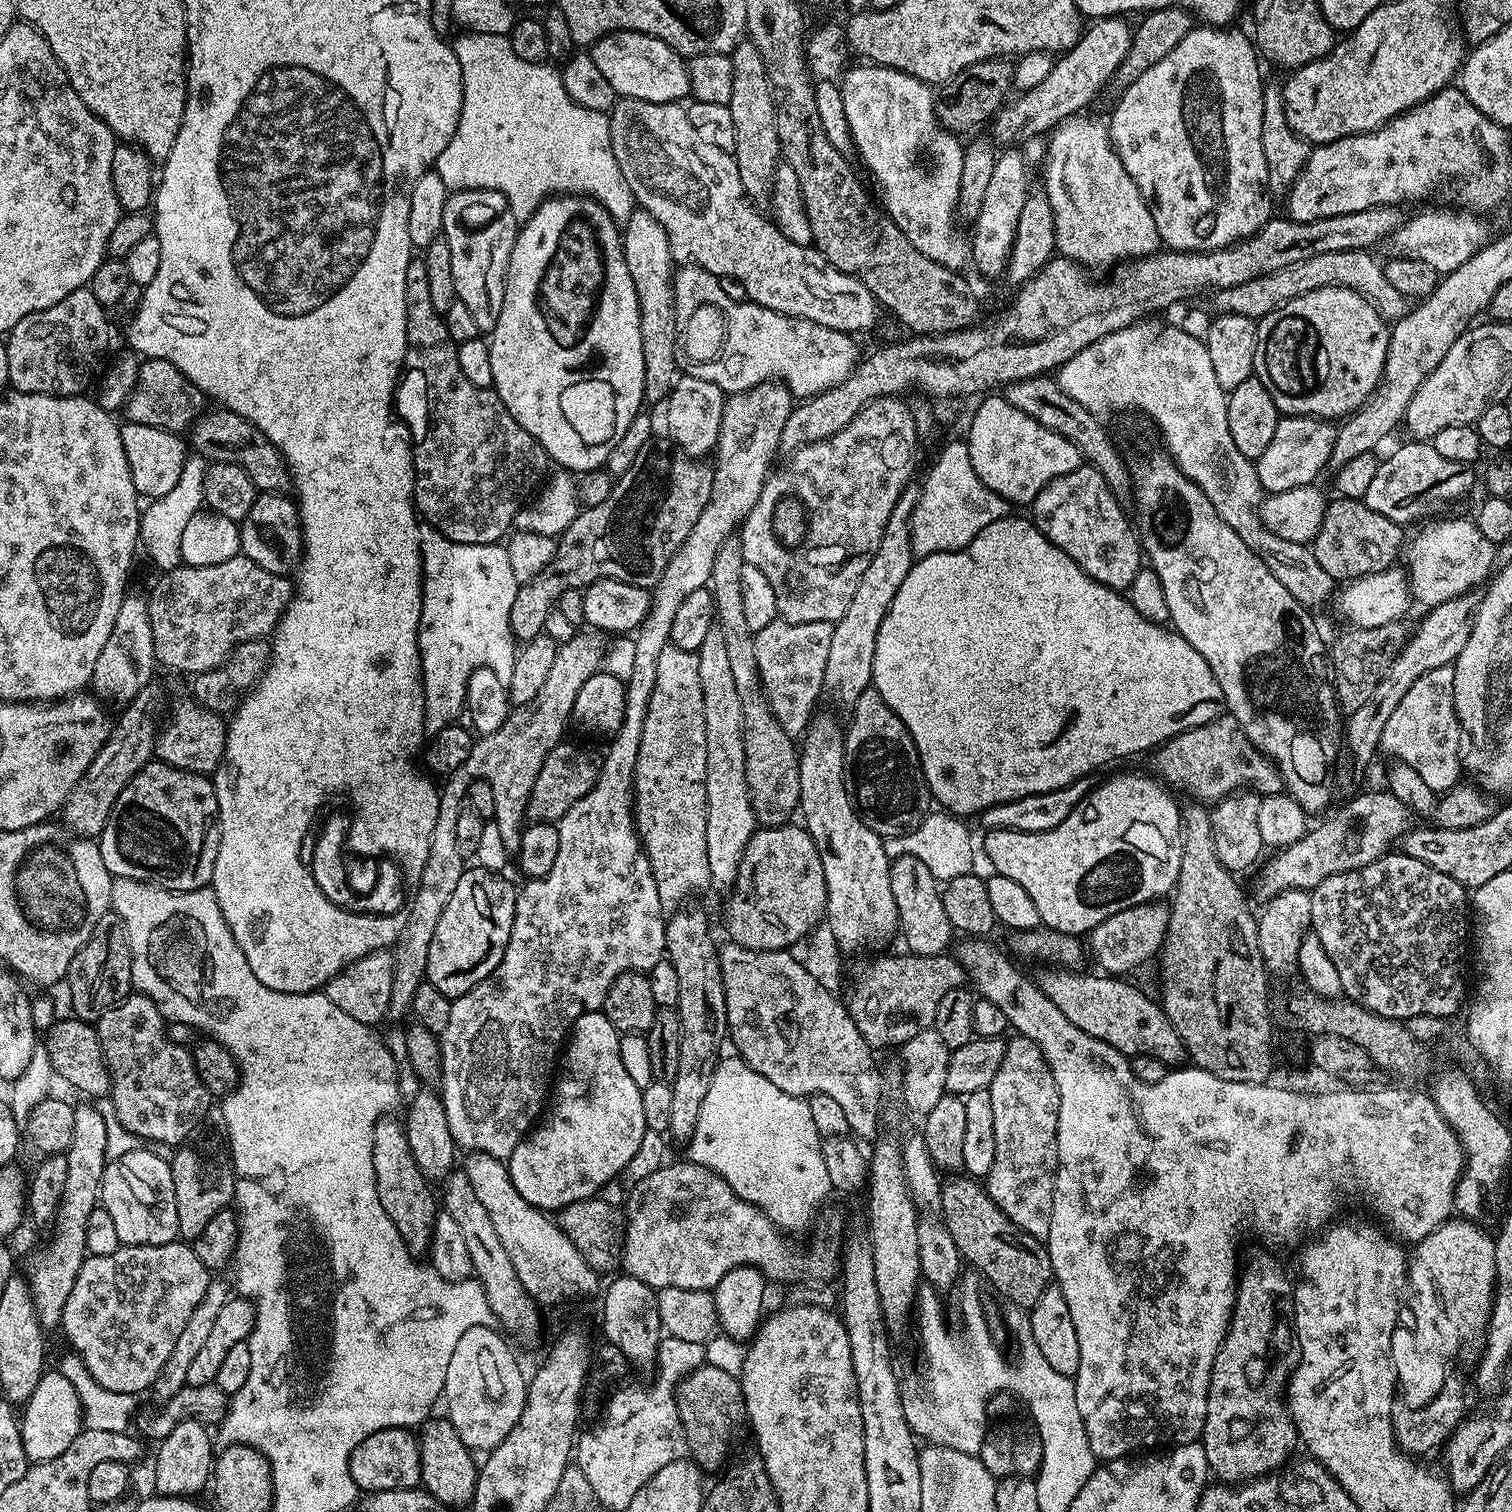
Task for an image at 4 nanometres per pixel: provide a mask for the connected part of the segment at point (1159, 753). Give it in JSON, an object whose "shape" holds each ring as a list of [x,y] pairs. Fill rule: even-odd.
{"shape":[[[1231,714],[1178,734],[1155,749],[1150,759],[1151,775],[1163,781],[1169,789],[1185,792],[1188,798],[1205,806],[1215,805],[1231,792],[1241,790],[1254,792],[1259,797],[1285,791],[1284,779],[1276,765],[1258,751],[1250,738],[1246,738],[1242,726],[1238,726]]]}

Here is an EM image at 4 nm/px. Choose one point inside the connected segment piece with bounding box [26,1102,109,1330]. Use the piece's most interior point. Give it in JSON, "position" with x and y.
{"position":[51,1271]}

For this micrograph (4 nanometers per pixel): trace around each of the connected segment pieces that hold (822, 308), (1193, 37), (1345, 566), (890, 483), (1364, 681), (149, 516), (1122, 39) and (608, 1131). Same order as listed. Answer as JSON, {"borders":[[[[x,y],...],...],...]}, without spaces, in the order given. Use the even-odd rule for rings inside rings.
{"borders":[[[[620,98],[612,107],[608,125],[614,156],[618,158],[618,166],[626,178],[626,186],[630,186],[637,205],[649,212],[662,230],[666,230],[672,259],[677,265],[697,264],[715,276],[738,278],[738,282],[746,286],[751,303],[787,316],[818,322],[849,334],[875,326],[882,308],[872,291],[857,276],[835,268],[815,246],[798,246],[787,240],[744,192],[735,155],[705,142],[694,131],[694,126],[690,126],[687,107],[679,103],[659,104]]],[[[1194,26],[1170,54],[1160,62],[1154,62],[1144,74],[1139,75],[1119,93],[1120,101],[1112,112],[1112,120],[1110,119],[1112,145],[1116,147],[1118,158],[1122,158],[1122,166],[1126,166],[1126,174],[1134,178],[1138,190],[1147,200],[1148,209],[1151,210],[1160,231],[1160,243],[1165,249],[1174,252],[1213,252],[1230,244],[1237,244],[1247,236],[1253,236],[1273,219],[1274,197],[1268,190],[1266,154],[1262,154],[1262,98],[1265,81],[1260,80],[1262,60],[1257,46],[1253,37],[1248,32],[1247,34],[1239,32],[1236,26]]],[[[1333,499],[1324,512],[1324,521],[1310,547],[1318,566],[1332,576],[1333,581],[1357,580],[1366,574],[1393,567],[1401,559],[1406,544],[1405,529],[1390,518],[1370,510],[1363,500]]],[[[883,396],[867,404],[845,428],[838,430],[838,434],[834,434],[829,440],[819,440],[802,446],[797,452],[793,452],[787,457],[788,465],[785,468],[777,467],[769,475],[768,480],[762,486],[762,494],[758,498],[758,502],[754,502],[754,510],[750,510],[750,514],[738,529],[738,539],[744,555],[744,563],[758,566],[758,570],[762,570],[762,574],[766,574],[770,586],[774,586],[774,598],[778,598],[779,619],[786,622],[832,624],[840,620],[842,614],[846,614],[850,601],[854,599],[854,593],[858,591],[858,582],[862,582],[862,574],[866,574],[866,566],[870,566],[870,558],[874,558],[874,554],[878,554],[878,542],[882,542],[882,530],[886,530],[886,522],[890,522],[890,510],[894,510],[904,487],[913,483],[912,471],[916,468],[916,443],[918,443],[918,437],[909,401],[898,396]]],[[[1392,620],[1386,626],[1374,626],[1373,628],[1354,628],[1349,627],[1348,632],[1344,632],[1336,641],[1330,644],[1330,679],[1336,689],[1336,701],[1340,704],[1341,713],[1347,714],[1366,706],[1366,698],[1378,686],[1378,682],[1384,679],[1384,671],[1398,658],[1398,654],[1408,641],[1410,628],[1407,623]]],[[[189,454],[182,466],[182,475],[178,483],[169,492],[155,497],[152,504],[143,509],[140,513],[140,544],[142,552],[152,559],[152,564],[160,568],[161,573],[169,572],[184,564],[182,558],[182,529],[194,518],[196,512],[201,511],[205,503],[203,496],[203,482],[206,477],[206,470],[209,461],[203,460],[201,456]]],[[[1117,15],[1089,23],[1089,28],[1087,25],[1081,31],[1080,41],[1053,63],[1050,78],[1046,78],[1030,91],[1017,95],[1016,101],[1013,99],[996,113],[990,124],[993,132],[991,135],[1001,145],[1004,143],[1004,146],[1012,146],[1023,132],[1028,136],[1036,136],[1039,132],[1048,134],[1067,116],[1083,113],[1087,109],[1084,107],[1094,103],[1096,95],[1107,84],[1111,85],[1115,81],[1116,71],[1131,49],[1134,28],[1124,20],[1127,19]]],[[[603,1011],[587,1012],[572,1023],[550,1096],[548,1121],[520,1140],[506,1161],[515,1189],[533,1207],[559,1210],[570,1206],[570,1202],[593,1199],[599,1188],[606,1187],[615,1176],[617,1179],[623,1173],[626,1162],[634,1158],[642,1138],[650,1131],[648,1116],[644,1113],[645,1093],[634,1086],[630,1073],[622,1066],[622,1053],[618,1051],[621,1035]]]]}

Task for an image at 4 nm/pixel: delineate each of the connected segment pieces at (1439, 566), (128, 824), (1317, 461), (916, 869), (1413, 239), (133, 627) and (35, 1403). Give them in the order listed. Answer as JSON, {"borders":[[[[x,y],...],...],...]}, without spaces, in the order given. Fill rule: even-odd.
{"borders":[[[[1475,519],[1444,520],[1441,524],[1422,529],[1413,540],[1411,537],[1406,544],[1406,560],[1407,556],[1406,575],[1412,599],[1417,605],[1421,604],[1421,609],[1427,610],[1442,602],[1450,602],[1450,598],[1461,596],[1464,592],[1479,589],[1479,584],[1483,585],[1493,575],[1492,563],[1497,563],[1498,548],[1490,542],[1490,538],[1482,538],[1482,530],[1478,530]]],[[[149,762],[118,794],[98,843],[113,878],[134,878],[171,892],[209,887],[220,845],[215,783],[198,772]]],[[[1281,415],[1270,446],[1266,446],[1265,452],[1254,461],[1261,489],[1271,494],[1316,484],[1320,471],[1328,468],[1328,459],[1334,450],[1336,429],[1335,423],[1322,420],[1319,416]]],[[[899,856],[890,863],[890,888],[894,893],[895,905],[899,912],[899,933],[904,938],[908,948],[907,951],[915,956],[939,956],[943,955],[954,937],[952,923],[943,909],[941,900],[941,887],[939,881],[932,875],[929,867],[920,858],[910,856]]],[[[1455,207],[1432,208],[1429,212],[1420,212],[1405,219],[1400,227],[1392,231],[1388,237],[1387,247],[1392,247],[1391,255],[1399,258],[1405,256],[1411,260],[1426,262],[1437,274],[1447,274],[1458,270],[1462,262],[1483,248],[1490,239],[1488,228],[1481,217],[1471,210],[1457,210]]],[[[129,591],[125,595],[122,606],[118,606],[118,618],[114,618],[114,630],[110,630],[110,638],[106,638],[106,646],[102,646],[102,654],[98,654],[98,662],[94,662],[91,691],[101,701],[113,700],[117,706],[130,703],[136,695],[153,683],[152,671],[158,668],[154,654],[154,630],[150,630],[150,610],[147,595]]],[[[58,1370],[45,1371],[34,1394],[30,1394],[30,1398],[23,1404],[20,1416],[22,1446],[26,1446],[29,1461],[58,1458],[58,1454],[66,1451],[70,1442],[78,1438],[83,1428],[84,1413],[80,1411],[80,1399],[74,1386],[70,1386],[70,1378],[66,1378]]]]}

